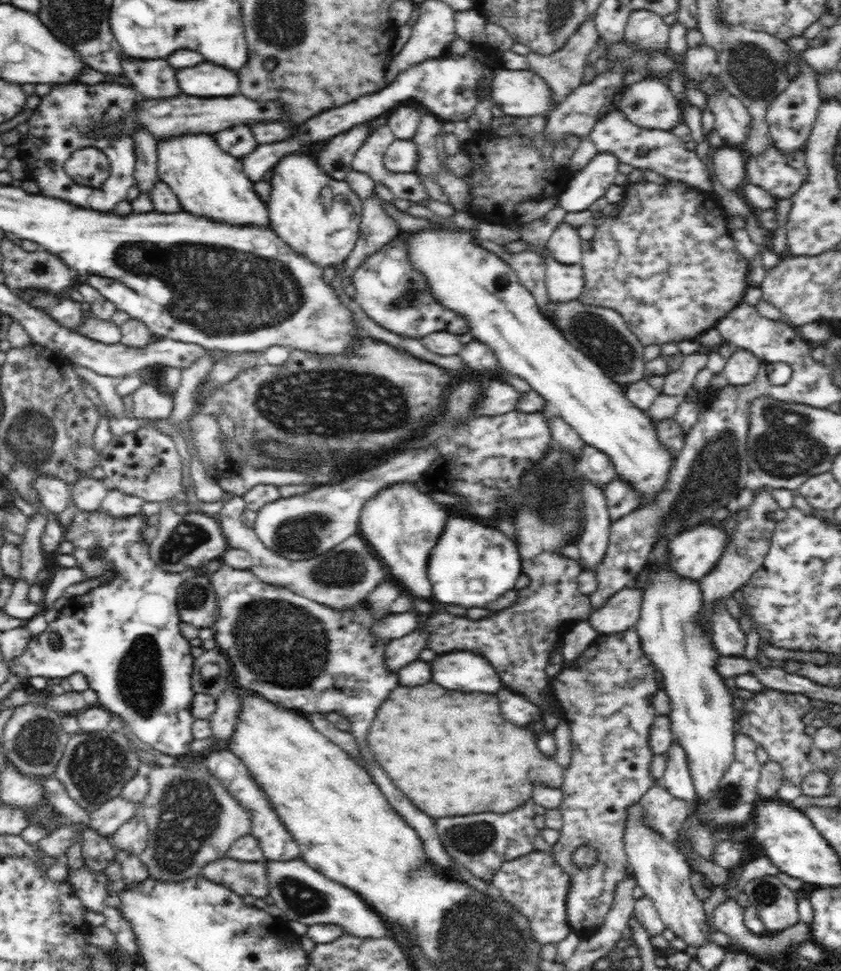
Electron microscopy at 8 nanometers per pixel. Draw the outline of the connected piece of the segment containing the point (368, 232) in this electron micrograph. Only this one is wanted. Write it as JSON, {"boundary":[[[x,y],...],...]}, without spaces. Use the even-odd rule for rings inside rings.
{"boundary":[[[379,197],[366,198],[361,201],[361,218],[359,234],[354,248],[348,254],[342,268],[344,278],[351,282],[353,270],[382,245],[388,244],[397,232],[400,232],[398,223],[385,211]]]}

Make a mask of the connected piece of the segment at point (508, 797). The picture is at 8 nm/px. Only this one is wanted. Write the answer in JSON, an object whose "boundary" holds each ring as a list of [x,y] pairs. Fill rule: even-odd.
{"boundary":[[[426,684],[426,686],[414,686],[414,688],[406,688],[400,686],[396,690],[392,690],[392,696],[388,696],[388,700],[380,706],[380,712],[376,714],[376,720],[372,724],[372,732],[368,732],[368,744],[372,744],[372,752],[376,752],[376,760],[380,760],[380,766],[384,768],[384,772],[388,772],[388,778],[392,782],[396,782],[396,788],[400,788],[408,800],[418,806],[422,812],[426,812],[432,818],[444,818],[444,816],[464,816],[464,814],[472,814],[472,812],[495,812],[504,814],[514,811],[520,804],[524,804],[533,795],[533,789],[538,784],[546,787],[560,788],[563,782],[563,774],[565,769],[558,765],[552,756],[546,756],[540,752],[536,746],[538,736],[534,736],[534,732],[530,732],[532,728],[518,728],[510,722],[506,722],[500,714],[500,706],[498,706],[498,698],[492,694],[464,694],[464,692],[452,692],[452,690],[444,690],[438,684]]]}

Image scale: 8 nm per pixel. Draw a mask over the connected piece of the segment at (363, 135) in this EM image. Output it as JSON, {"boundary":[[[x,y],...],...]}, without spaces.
{"boundary":[[[364,122],[360,126],[350,128],[348,132],[340,132],[333,136],[322,145],[313,155],[316,161],[328,176],[334,177],[336,180],[345,180],[346,175],[353,170],[350,165],[354,160],[356,152],[365,144],[367,138],[372,134],[371,122]]]}

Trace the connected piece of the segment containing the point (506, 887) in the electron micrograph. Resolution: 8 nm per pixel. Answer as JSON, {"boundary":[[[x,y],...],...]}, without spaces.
{"boundary":[[[535,851],[525,856],[506,861],[490,880],[490,886],[498,897],[503,898],[531,923],[531,935],[539,944],[555,944],[568,936],[565,920],[566,892],[569,875],[555,862],[549,852]]]}

